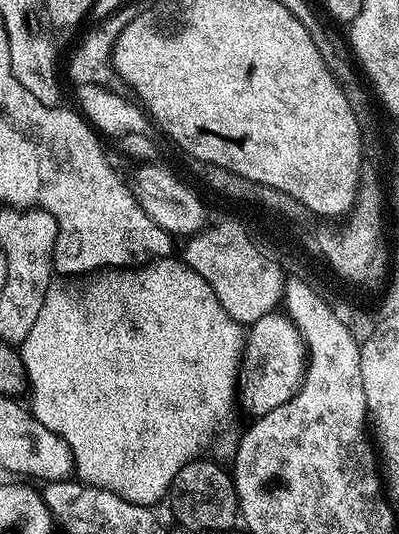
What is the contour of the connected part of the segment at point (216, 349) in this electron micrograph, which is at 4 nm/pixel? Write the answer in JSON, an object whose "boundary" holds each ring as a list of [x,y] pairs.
{"boundary":[[[175,257],[157,258],[139,268],[109,268],[99,275],[100,283],[96,291],[75,290],[72,286],[53,284],[46,292],[46,300],[42,304],[42,312],[38,312],[38,320],[34,320],[34,328],[30,328],[30,336],[19,343],[20,359],[28,372],[28,386],[32,390],[32,409],[30,414],[57,433],[69,445],[75,461],[75,477],[88,486],[97,486],[103,490],[114,492],[126,500],[139,506],[155,507],[155,502],[165,501],[171,491],[174,476],[187,462],[193,461],[201,453],[200,450],[220,430],[220,425],[232,414],[232,405],[238,402],[238,379],[240,376],[240,360],[244,352],[246,330],[227,314],[219,303],[210,284],[183,260]]]}

